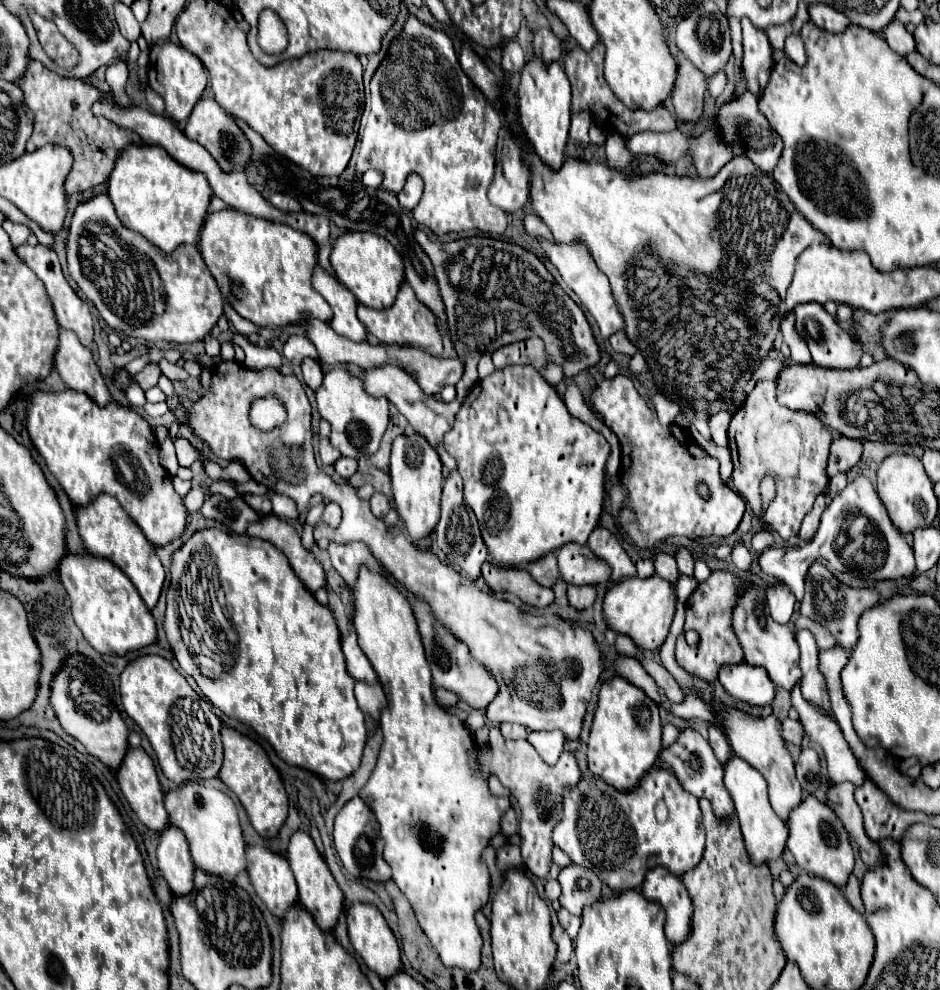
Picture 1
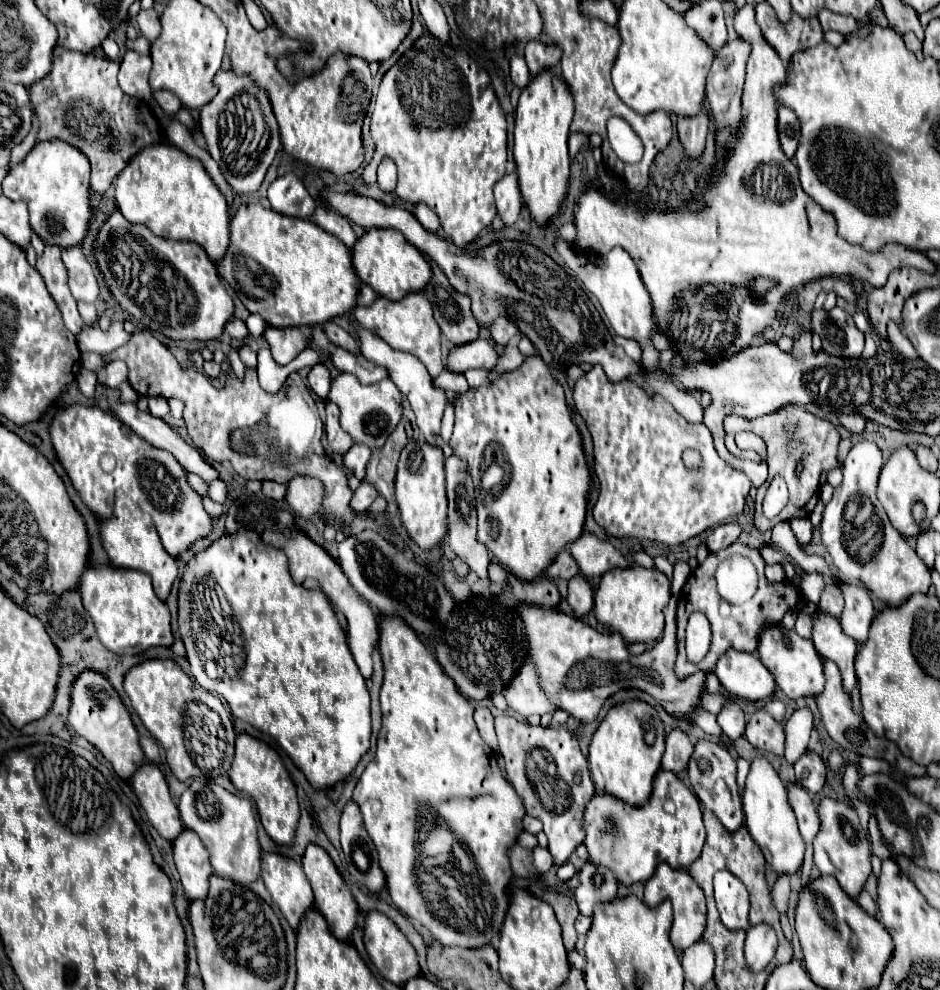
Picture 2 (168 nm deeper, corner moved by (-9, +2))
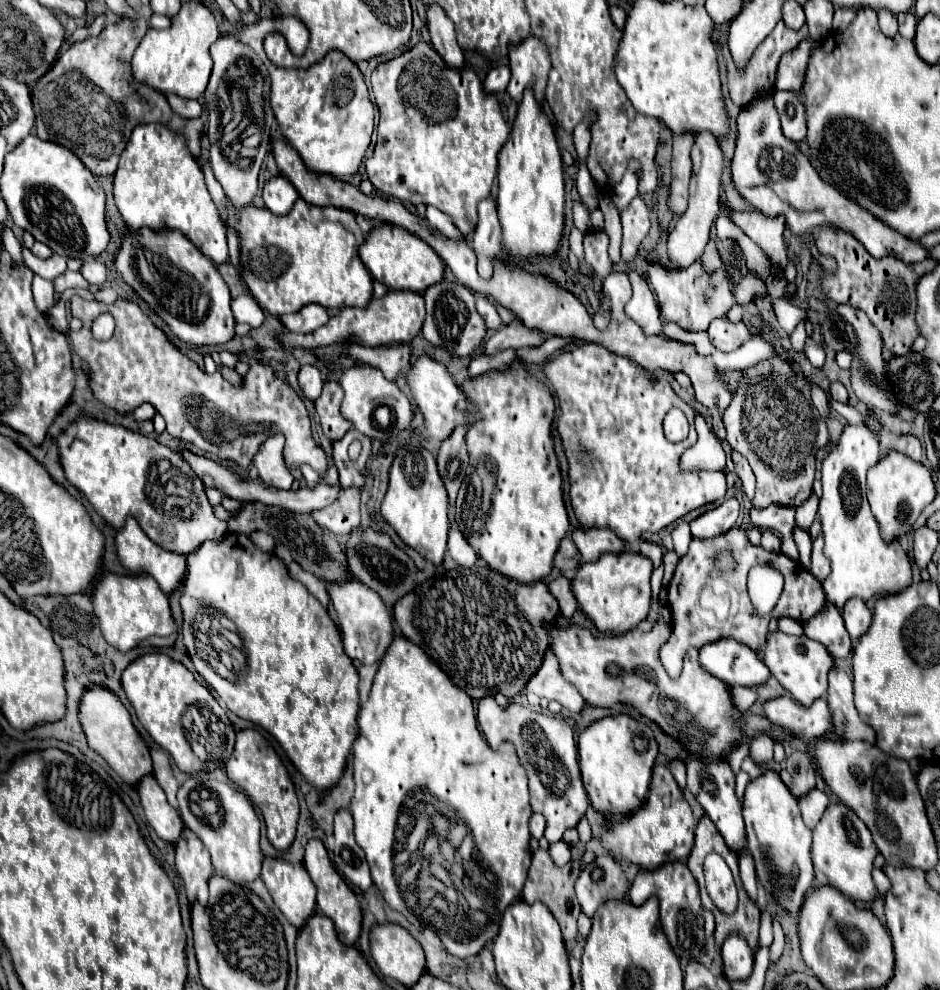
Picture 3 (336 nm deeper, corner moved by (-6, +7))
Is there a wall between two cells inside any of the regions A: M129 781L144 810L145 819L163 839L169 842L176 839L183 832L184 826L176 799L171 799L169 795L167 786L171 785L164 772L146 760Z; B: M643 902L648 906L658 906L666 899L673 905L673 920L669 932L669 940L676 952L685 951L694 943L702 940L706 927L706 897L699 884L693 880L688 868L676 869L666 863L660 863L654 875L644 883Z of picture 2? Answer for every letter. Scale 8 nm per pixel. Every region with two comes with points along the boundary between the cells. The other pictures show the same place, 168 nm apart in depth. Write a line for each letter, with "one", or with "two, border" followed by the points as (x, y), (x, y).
A: one
B: one

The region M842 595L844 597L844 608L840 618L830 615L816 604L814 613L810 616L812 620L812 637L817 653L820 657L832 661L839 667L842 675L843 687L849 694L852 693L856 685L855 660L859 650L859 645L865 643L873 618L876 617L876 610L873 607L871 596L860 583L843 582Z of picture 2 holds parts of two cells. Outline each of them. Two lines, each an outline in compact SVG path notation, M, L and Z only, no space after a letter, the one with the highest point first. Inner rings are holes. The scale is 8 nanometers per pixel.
M843 582L841 590L844 597L843 612L838 618L841 628L857 644L862 645L867 640L871 623L876 617L871 596L860 583Z
M816 604L812 620L812 637L817 653L820 657L832 661L839 667L842 675L843 687L849 694L856 685L855 660L859 644L846 635L841 628L840 621Z

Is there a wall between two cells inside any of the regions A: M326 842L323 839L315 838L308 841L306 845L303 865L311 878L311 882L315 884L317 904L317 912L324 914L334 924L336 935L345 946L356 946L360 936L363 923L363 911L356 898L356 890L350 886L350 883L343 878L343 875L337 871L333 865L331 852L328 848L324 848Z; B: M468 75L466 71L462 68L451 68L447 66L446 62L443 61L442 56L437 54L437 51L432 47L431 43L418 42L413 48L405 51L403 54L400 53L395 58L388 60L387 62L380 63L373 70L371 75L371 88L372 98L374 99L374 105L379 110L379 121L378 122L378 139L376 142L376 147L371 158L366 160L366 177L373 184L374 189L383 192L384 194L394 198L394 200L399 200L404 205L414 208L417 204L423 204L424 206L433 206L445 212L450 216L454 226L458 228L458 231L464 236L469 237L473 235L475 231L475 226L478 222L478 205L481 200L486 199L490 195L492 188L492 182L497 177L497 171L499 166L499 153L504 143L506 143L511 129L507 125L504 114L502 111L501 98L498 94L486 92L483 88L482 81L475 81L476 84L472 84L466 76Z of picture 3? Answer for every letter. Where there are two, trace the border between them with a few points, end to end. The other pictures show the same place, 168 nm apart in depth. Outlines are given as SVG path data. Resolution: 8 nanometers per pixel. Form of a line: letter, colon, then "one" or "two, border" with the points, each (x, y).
A: one
B: one

